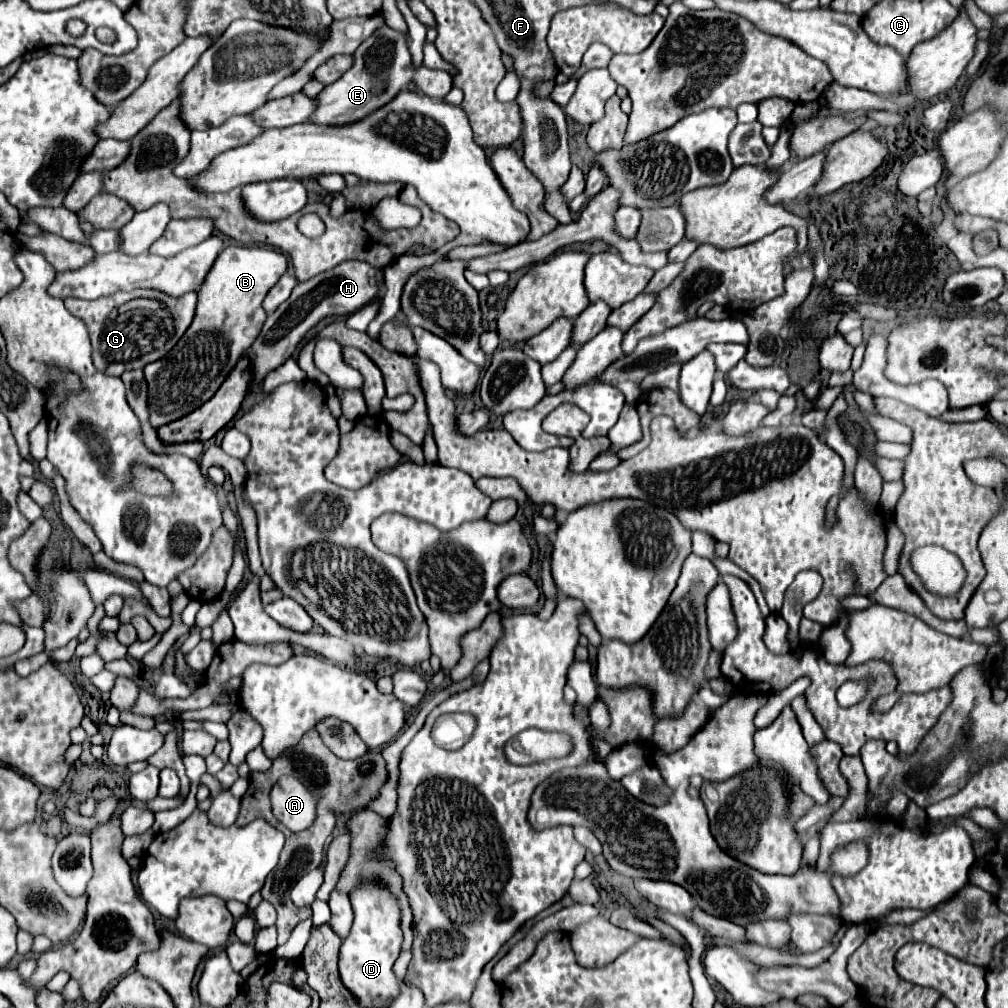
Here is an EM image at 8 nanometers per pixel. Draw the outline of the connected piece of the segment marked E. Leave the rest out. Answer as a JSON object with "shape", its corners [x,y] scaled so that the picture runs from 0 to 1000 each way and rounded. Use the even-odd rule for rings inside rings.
{"shape":[[[385,25],[375,29],[369,37],[365,37],[351,53],[353,61],[349,68],[345,68],[333,82],[323,84],[315,96],[313,96],[313,108],[306,116],[306,122],[313,124],[329,124],[339,126],[353,120],[359,120],[373,108],[387,102],[395,90],[399,90],[405,80],[411,80],[413,84],[421,86],[421,92],[429,98],[438,98],[448,88],[448,76],[442,70],[433,70],[425,66],[411,68],[409,66],[409,55],[405,51],[405,37],[389,31]]]}

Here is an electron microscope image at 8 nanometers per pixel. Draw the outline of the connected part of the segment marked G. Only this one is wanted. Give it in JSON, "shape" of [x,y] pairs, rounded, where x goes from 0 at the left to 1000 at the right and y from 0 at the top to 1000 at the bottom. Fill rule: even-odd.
{"shape":[[[135,287],[129,291],[115,291],[113,295],[99,295],[95,299],[65,297],[63,301],[73,314],[85,320],[93,344],[91,358],[95,358],[97,368],[117,374],[123,368],[141,366],[147,360],[161,356],[177,340],[177,336],[183,332],[183,328],[192,316],[194,291],[187,291],[181,293],[179,297],[171,297],[157,289]],[[135,297],[153,297],[157,299],[157,307],[151,309],[147,305],[137,305],[137,307],[127,307],[127,311],[113,311],[123,301],[133,301]]]}

